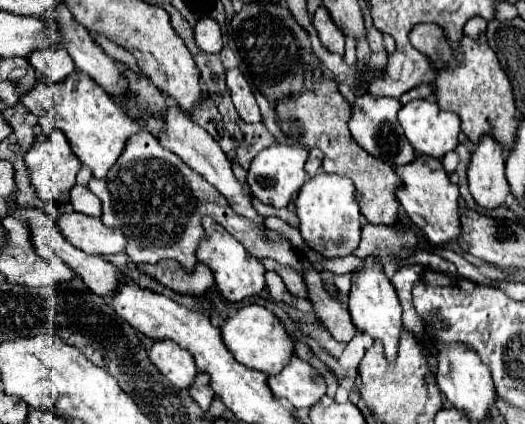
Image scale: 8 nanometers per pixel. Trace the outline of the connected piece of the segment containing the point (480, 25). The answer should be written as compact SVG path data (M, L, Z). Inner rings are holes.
M476 16L469 20L463 28L463 33L470 38L478 38L480 34L486 32L487 21L482 17Z

